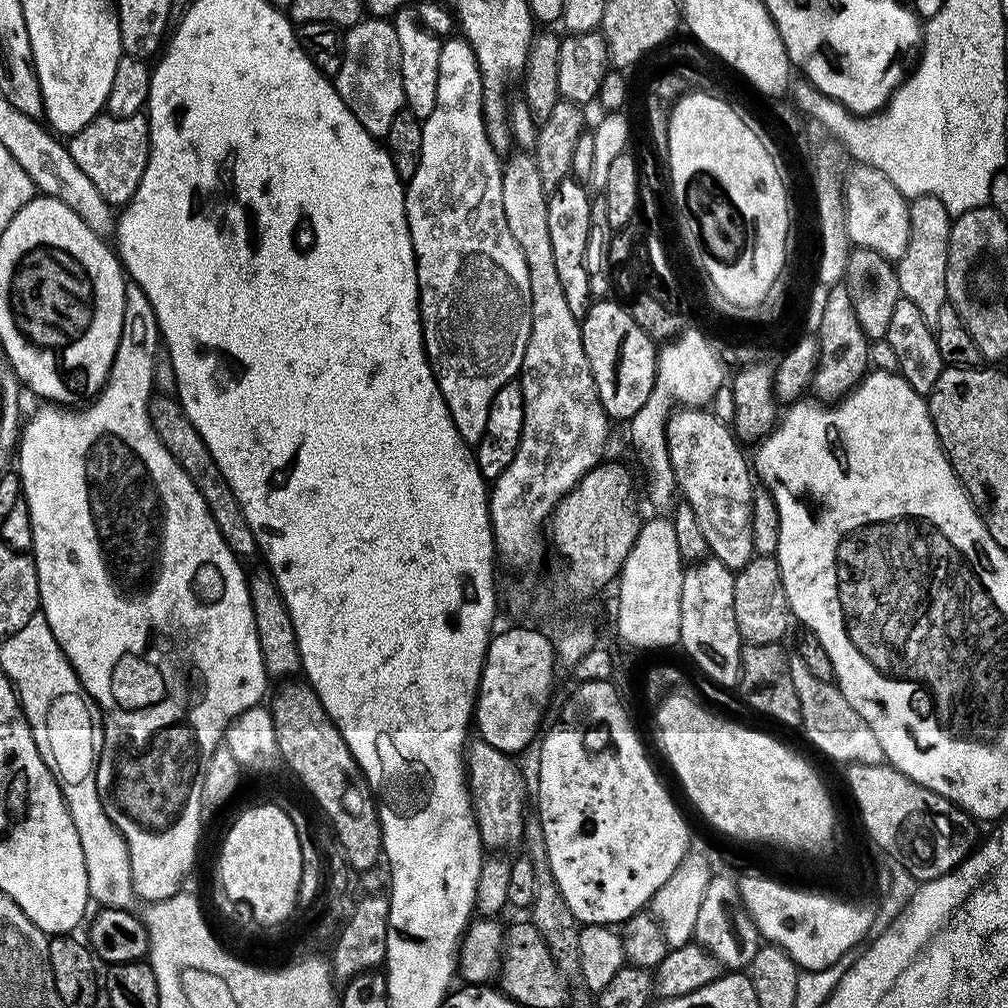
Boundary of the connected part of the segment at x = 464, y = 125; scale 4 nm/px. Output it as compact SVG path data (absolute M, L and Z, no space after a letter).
M452 36L442 43L442 54L438 61L438 102L434 106L434 114L423 121L422 158L418 162L418 170L411 180L407 181L404 194L406 206L406 222L410 230L410 238L416 255L416 273L418 274L418 290L420 291L420 325L424 331L424 349L428 355L428 364L432 367L434 378L438 382L438 390L450 410L450 418L454 418L454 426L458 434L462 434L469 446L480 443L486 430L486 417L490 414L490 402L494 402L494 394L502 390L502 386L513 383L519 377L520 367L526 354L526 346L530 342L530 326L532 325L532 299L530 298L530 270L526 270L526 258L522 258L522 250L518 250L518 242L514 242L514 234L510 234L510 226L506 226L506 210L502 206L502 167L501 157L494 150L484 125L484 87L480 77L480 67L476 61L472 47L460 36Z

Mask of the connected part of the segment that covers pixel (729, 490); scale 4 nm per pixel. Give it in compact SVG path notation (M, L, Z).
M684 406L673 411L668 418L667 433L670 466L673 467L676 487L683 503L688 504L690 510L694 510L694 518L698 518L698 527L706 538L711 559L733 570L744 568L754 557L751 534L754 472L746 452L744 456L740 449L741 441L725 421L717 418L715 412L703 407Z

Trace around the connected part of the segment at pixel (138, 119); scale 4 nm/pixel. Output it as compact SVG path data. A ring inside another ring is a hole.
M107 114L98 115L81 132L72 135L66 145L71 158L87 178L94 182L99 193L102 194L102 198L113 206L123 206L131 200L134 190L138 190L138 182L146 170L146 162L148 161L147 115L141 114L130 118L118 118Z

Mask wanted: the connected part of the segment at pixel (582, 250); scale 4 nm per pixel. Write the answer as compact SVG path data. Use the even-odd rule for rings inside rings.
M569 178L558 182L553 192L547 193L547 198L546 223L550 229L554 267L558 270L558 279L570 306L570 314L583 318L588 312L588 305L594 300L590 294L590 278L586 274L586 237L590 235L592 196L581 181Z

